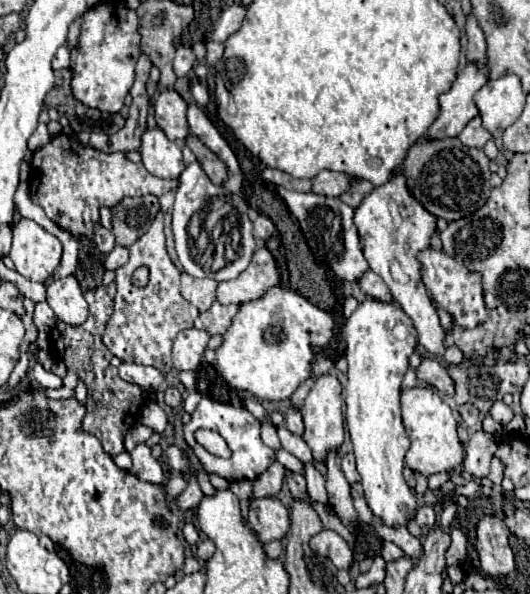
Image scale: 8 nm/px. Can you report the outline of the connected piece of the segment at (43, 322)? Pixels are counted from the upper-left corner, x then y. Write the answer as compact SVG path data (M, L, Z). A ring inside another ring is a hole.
M38 302L34 308L34 324L38 326L40 332L50 332L56 326L56 316L52 312L52 308L48 306L48 302Z

